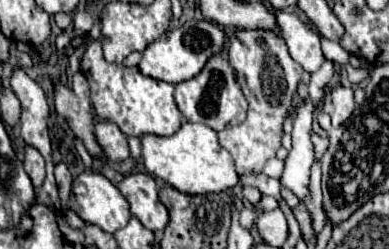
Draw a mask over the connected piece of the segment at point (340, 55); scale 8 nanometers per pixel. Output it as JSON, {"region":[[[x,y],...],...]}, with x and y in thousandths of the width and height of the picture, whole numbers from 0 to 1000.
{"region":[[[820,141],[820,149],[825,149],[825,181],[830,181],[830,205],[835,205],[835,229],[841,229],[846,245],[856,245],[856,253],[866,253],[866,261],[887,261],[887,253],[897,245],[897,213],[892,213],[871,173],[846,165],[846,157],[835,157],[830,141]]]}

